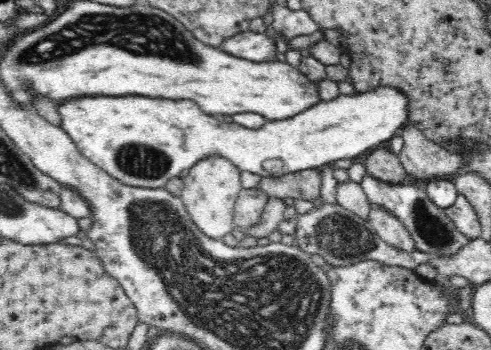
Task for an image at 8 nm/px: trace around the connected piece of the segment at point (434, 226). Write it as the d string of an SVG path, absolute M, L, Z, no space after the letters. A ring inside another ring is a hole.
M368 174L362 180L362 187L372 206L377 206L377 208L389 212L402 222L402 225L413 238L416 250L419 252L436 258L453 258L461 248L465 248L464 246L473 240L459 231L453 219L427 196L423 188L406 187L400 184L389 185L389 183L383 183Z

